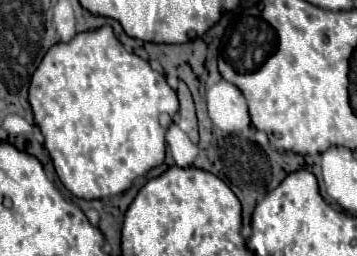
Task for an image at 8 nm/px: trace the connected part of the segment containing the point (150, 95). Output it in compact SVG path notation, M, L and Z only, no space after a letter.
M111 27L77 33L69 43L53 45L33 73L29 103L61 183L79 199L123 193L139 175L161 165L165 159L165 131L179 109L177 93L165 83L165 77L153 71L145 59L127 53Z

